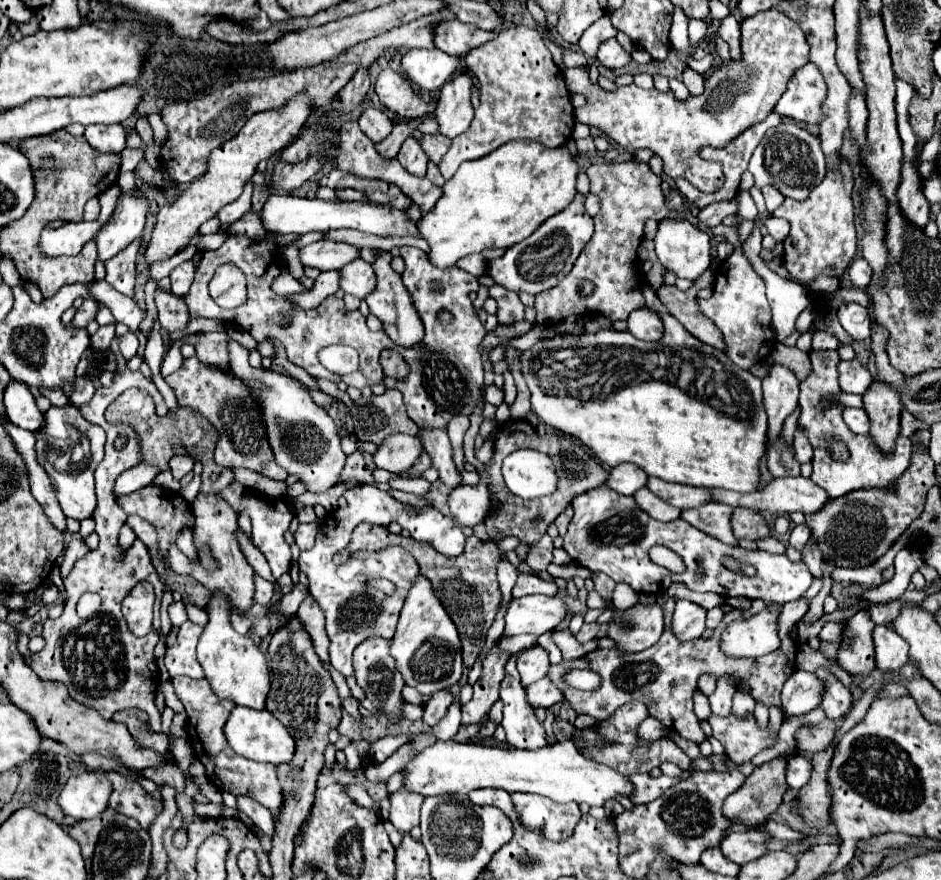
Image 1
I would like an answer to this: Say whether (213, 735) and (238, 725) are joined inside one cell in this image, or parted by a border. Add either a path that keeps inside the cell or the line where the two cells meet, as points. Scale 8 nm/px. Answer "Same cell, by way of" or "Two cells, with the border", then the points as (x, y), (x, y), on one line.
Two cells, with the border (236, 706), (224, 728), (225, 737), (228, 739), (229, 745), (233, 748), (233, 751), (242, 755), (245, 759), (276, 766)

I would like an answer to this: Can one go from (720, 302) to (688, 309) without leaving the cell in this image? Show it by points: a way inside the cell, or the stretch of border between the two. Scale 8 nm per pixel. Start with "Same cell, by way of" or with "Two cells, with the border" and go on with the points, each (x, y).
Two cells, with the border (698, 298), (697, 301), (701, 311), (721, 330), (727, 346), (726, 352)

